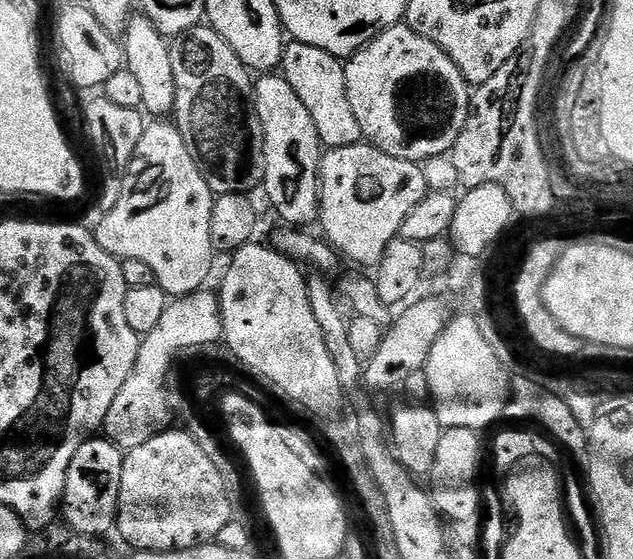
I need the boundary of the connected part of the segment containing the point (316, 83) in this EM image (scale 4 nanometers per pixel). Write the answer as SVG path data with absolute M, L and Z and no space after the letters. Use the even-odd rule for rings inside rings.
M294 40L285 44L284 57L280 61L286 83L294 87L294 95L298 95L306 111L310 111L310 119L314 119L314 127L318 127L321 146L328 149L361 144L364 136L362 127L358 127L358 119L354 119L354 110L346 95L344 67L345 62L330 55L330 51L322 51L322 47L310 47L310 43Z

